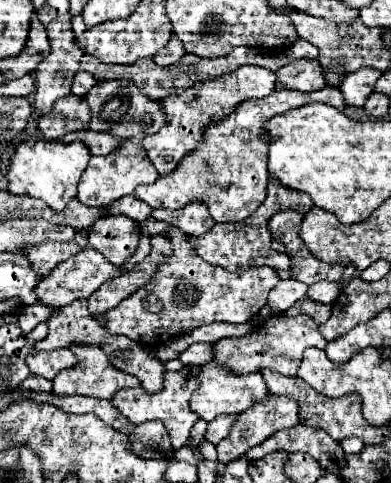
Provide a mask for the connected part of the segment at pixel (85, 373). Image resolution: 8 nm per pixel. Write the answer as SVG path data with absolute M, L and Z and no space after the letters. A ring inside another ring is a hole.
M71 344L69 348L75 356L77 356L77 364L61 370L55 380L53 380L53 392L55 396L71 396L71 394L79 394L79 396L93 396L93 398L103 398L103 400L111 400L111 396L115 396L115 392L129 388L129 386L139 386L139 380L135 380L135 376L127 376L125 372L119 372L115 366L111 366L111 362L107 360L107 354L93 344Z

